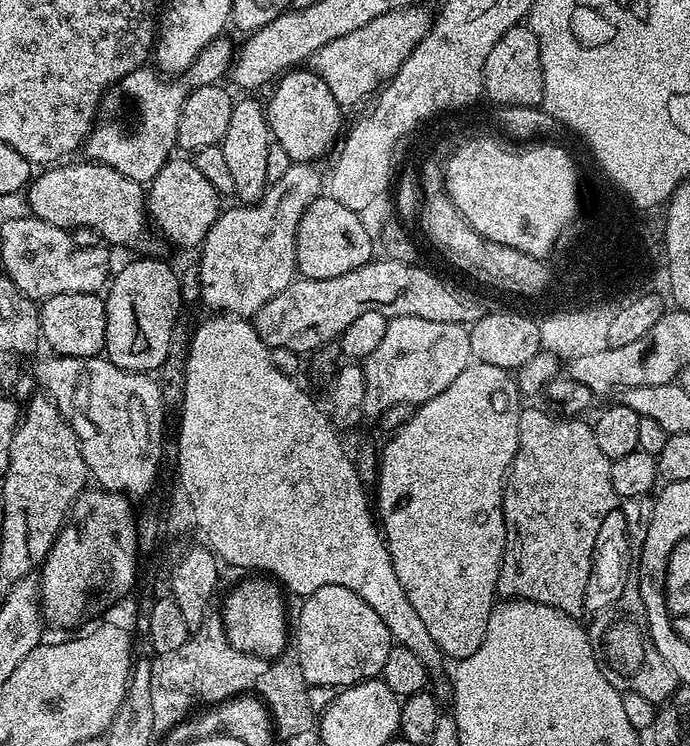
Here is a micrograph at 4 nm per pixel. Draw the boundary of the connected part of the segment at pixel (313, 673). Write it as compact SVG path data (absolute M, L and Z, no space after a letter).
M322 586L322 590L314 590L314 594L303 597L301 604L304 605L301 606L300 617L296 620L296 651L294 651L294 656L299 661L301 672L308 685L330 686L339 690L349 688L351 684L357 684L363 680L377 679L383 673L386 666L386 654L390 654L390 650L394 647L392 635L386 622L382 622L382 618L378 618L378 614L374 614L374 610L370 610L370 606L366 606L366 602L362 602L362 598L358 598L358 594L354 594L354 590L346 590L346 586Z

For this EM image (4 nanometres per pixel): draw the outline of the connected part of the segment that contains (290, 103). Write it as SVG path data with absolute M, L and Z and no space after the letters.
M304 66L284 72L275 86L272 97L266 100L271 139L290 154L293 162L320 162L331 150L336 135L341 135L340 103L331 96L330 88L317 72Z

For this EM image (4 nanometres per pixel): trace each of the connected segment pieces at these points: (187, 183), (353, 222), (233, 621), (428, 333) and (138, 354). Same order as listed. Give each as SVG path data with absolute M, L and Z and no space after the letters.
M177 158L165 159L162 170L158 170L158 174L147 185L146 188L146 207L151 223L160 227L160 232L172 244L181 244L184 248L195 249L203 244L206 234L210 230L210 226L214 226L217 216L222 211L222 197L220 193L214 190L214 186L210 186L210 182L206 182L204 175L198 171L198 166L192 164L191 159L176 160Z
M321 194L315 200L312 200L310 206L306 206L296 231L297 273L306 280L338 278L342 274L350 274L350 270L354 270L358 266L367 264L374 256L374 252L372 252L372 238L374 242L374 236L368 233L368 228L364 225L363 218L365 217L359 211L343 205L329 194Z
M250 576L227 591L220 611L223 630L232 648L267 660L277 659L285 653L286 610L281 593L281 587L274 580L262 576Z
M394 316L386 326L382 343L362 361L366 374L364 416L378 418L390 406L419 406L442 394L472 360L468 328L450 322L430 322L430 318Z
M132 260L120 273L111 277L110 283L107 285L106 293L103 297L104 309L106 310L106 342L104 343L103 355L114 366L118 366L122 370L130 370L131 372L146 372L149 374L155 373L157 369L163 364L163 360L166 358L167 346L170 343L170 332L174 328L174 322L177 315L179 315L182 309L182 297L181 297L181 277L176 277L176 272L168 264L163 264L160 260Z

